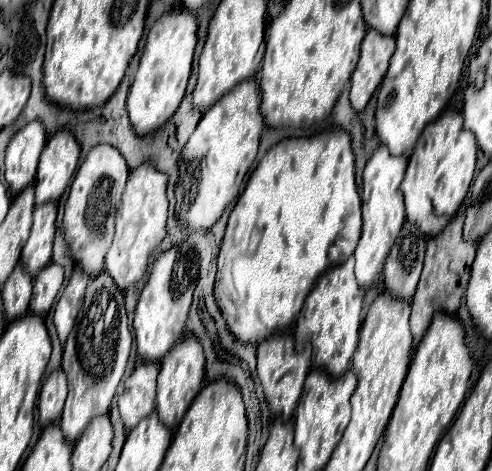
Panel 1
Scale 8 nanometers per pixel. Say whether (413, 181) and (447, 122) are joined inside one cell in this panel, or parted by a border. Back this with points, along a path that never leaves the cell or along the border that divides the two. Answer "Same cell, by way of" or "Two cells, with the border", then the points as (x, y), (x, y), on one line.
Same cell, by way of (415, 183), (438, 141)

